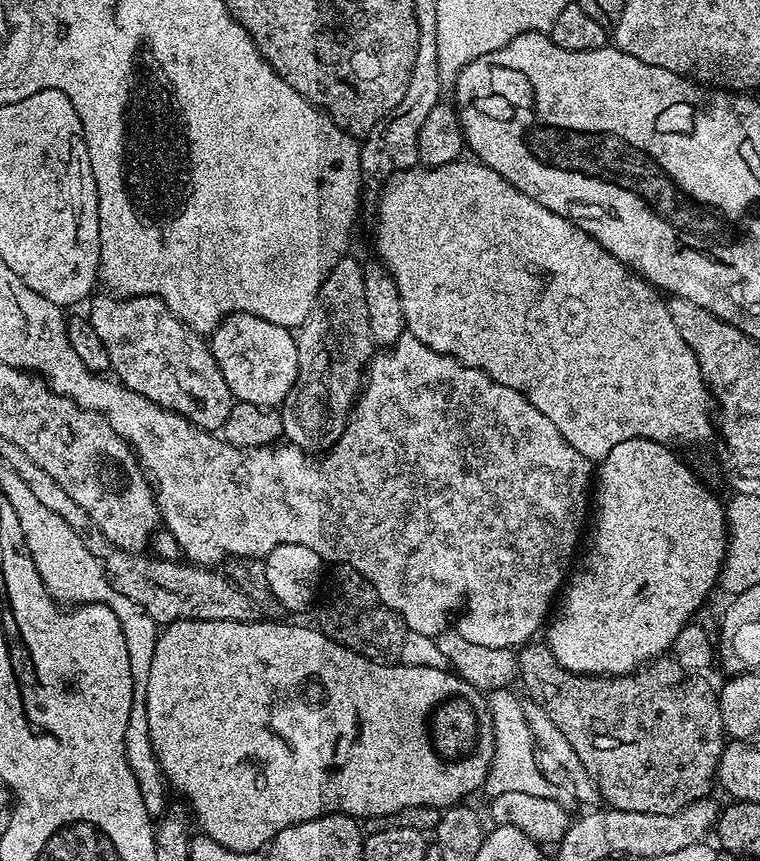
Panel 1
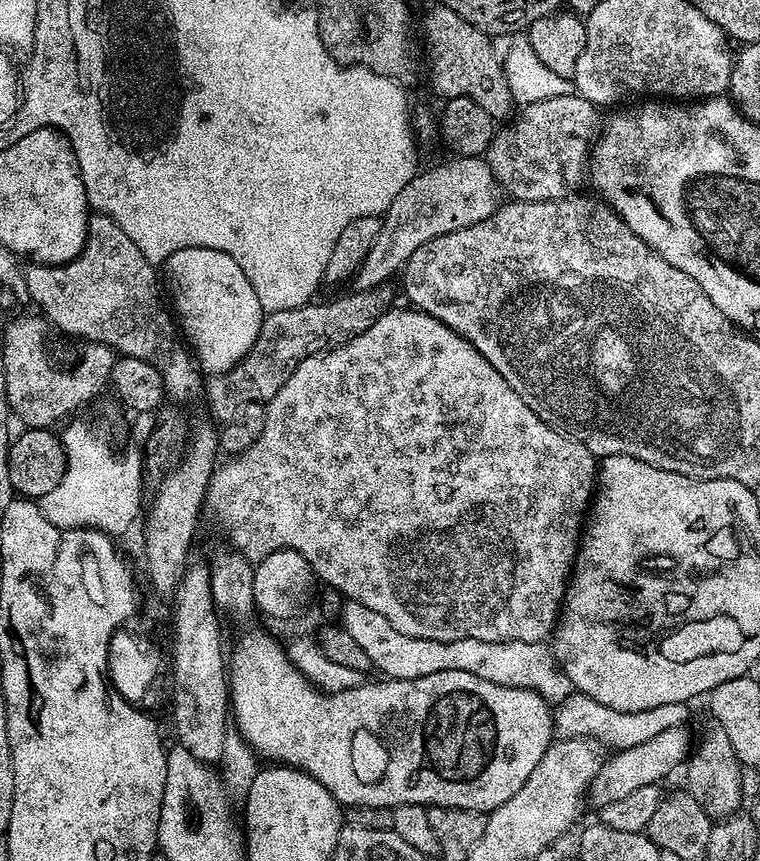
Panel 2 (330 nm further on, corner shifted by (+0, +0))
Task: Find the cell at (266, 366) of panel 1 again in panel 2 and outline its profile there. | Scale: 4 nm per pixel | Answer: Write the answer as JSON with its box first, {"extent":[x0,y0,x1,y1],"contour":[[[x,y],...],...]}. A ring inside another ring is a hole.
{"extent":[162,248,266,374],"contour":[[[209,248],[178,250],[163,262],[162,284],[172,295],[171,307],[179,331],[194,353],[201,373],[222,374],[247,354],[266,313],[260,307],[258,294],[254,294],[251,275],[244,272],[230,254]]]}

